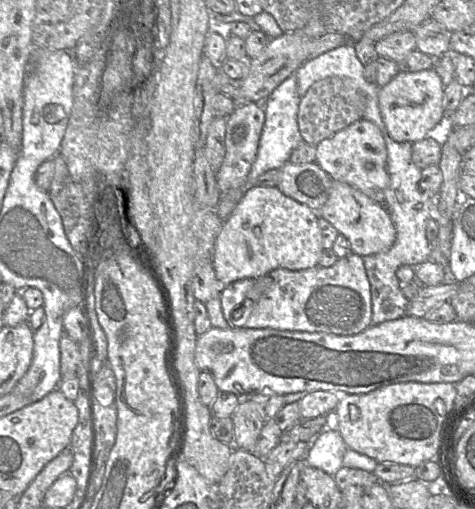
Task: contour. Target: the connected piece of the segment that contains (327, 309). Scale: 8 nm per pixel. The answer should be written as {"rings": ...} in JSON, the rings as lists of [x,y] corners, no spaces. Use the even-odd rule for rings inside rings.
{"rings":[[[355,253],[339,258],[331,267],[314,267],[292,271],[272,270],[258,278],[247,278],[221,286],[221,308],[231,328],[270,328],[286,331],[325,332],[336,335],[356,335],[372,325],[371,287],[363,258]]]}

